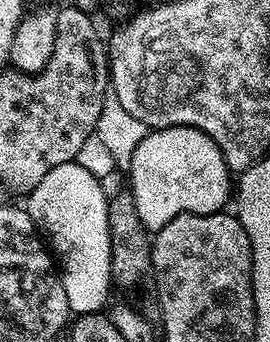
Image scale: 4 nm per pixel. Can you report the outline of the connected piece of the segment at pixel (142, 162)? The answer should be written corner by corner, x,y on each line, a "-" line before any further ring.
161,126
147,132
132,153
129,170
137,216
151,232
179,214
218,214
233,194
233,174
227,169
221,148
192,126

